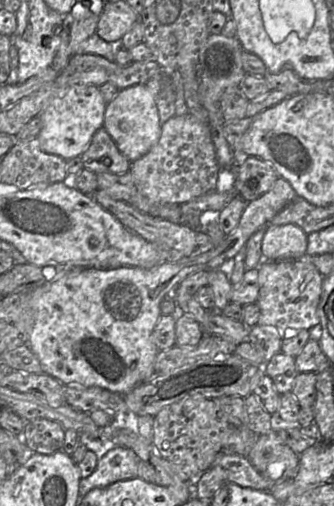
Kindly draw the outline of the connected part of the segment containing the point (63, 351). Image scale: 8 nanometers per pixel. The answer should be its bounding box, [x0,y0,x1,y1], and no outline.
[28,177,296,395]

